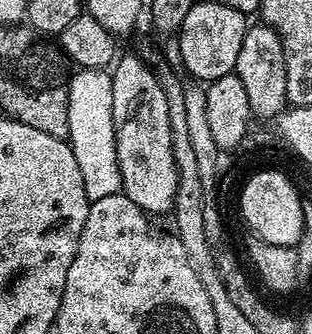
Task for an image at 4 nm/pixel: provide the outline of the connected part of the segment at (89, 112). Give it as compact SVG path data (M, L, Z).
M79 69L71 73L68 92L69 144L80 164L80 176L84 176L84 192L91 202L104 200L104 196L119 193L122 177L118 171L118 157L114 143L114 84L105 69Z

